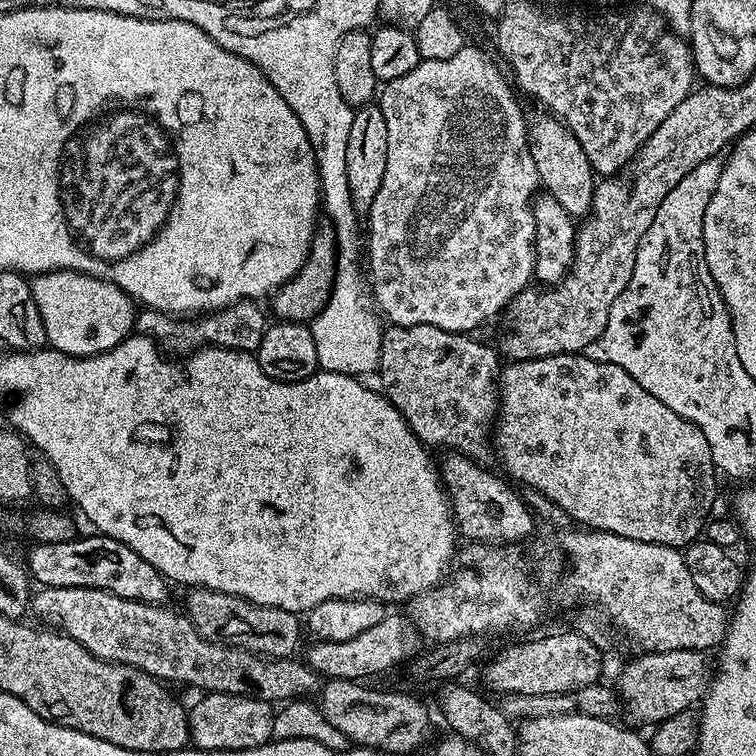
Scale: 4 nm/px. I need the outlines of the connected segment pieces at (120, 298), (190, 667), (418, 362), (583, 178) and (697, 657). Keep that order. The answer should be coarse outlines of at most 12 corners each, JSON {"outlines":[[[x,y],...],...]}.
{"outlines":[[[71,272],[30,283],[46,341],[71,356],[118,346],[137,305]],[[97,588],[30,608],[99,659],[269,702],[320,673],[198,634],[187,615]],[[383,329],[378,377],[425,445],[483,461],[500,411],[495,347]],[[551,114],[527,121],[543,191],[587,217],[598,183],[578,138]],[[645,651],[620,672],[631,723],[699,705],[708,656]]]}

